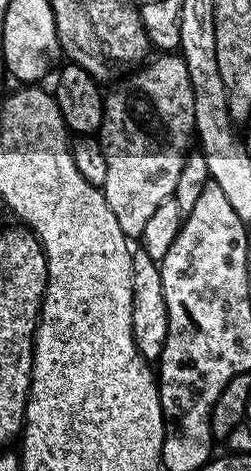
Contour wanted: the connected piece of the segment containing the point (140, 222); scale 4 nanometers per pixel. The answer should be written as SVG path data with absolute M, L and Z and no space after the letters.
M182 55L156 57L124 75L103 101L105 182L101 191L113 218L117 218L117 226L128 238L142 237L153 210L174 197L184 157L195 136L193 86Z

